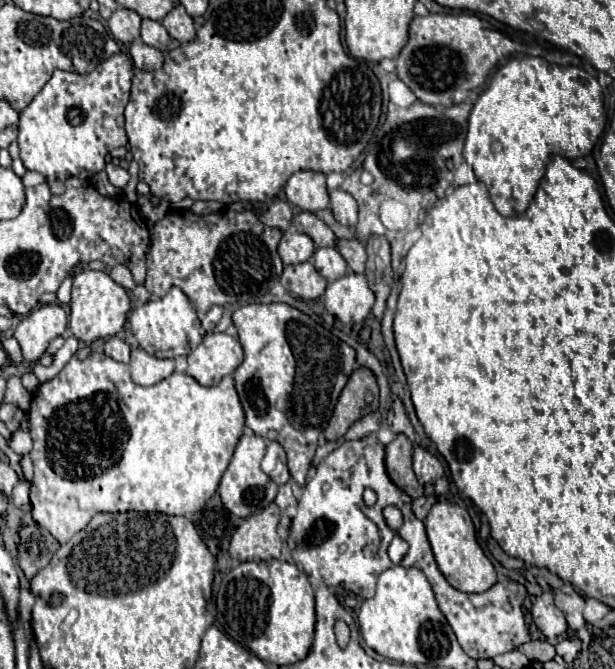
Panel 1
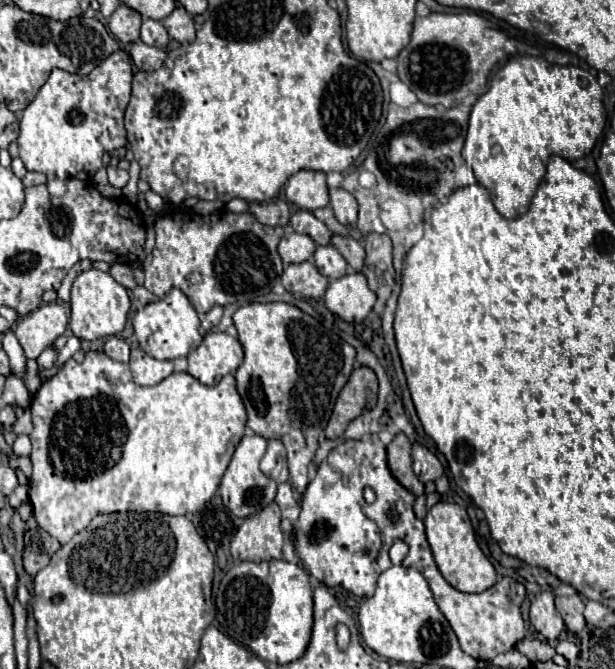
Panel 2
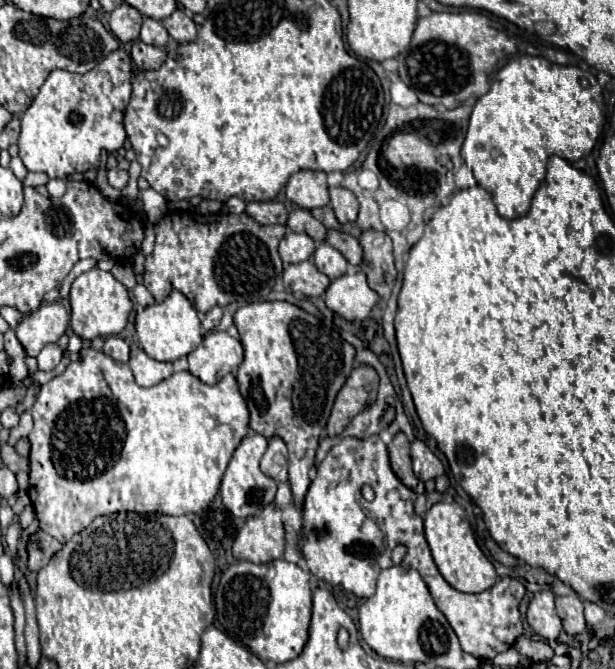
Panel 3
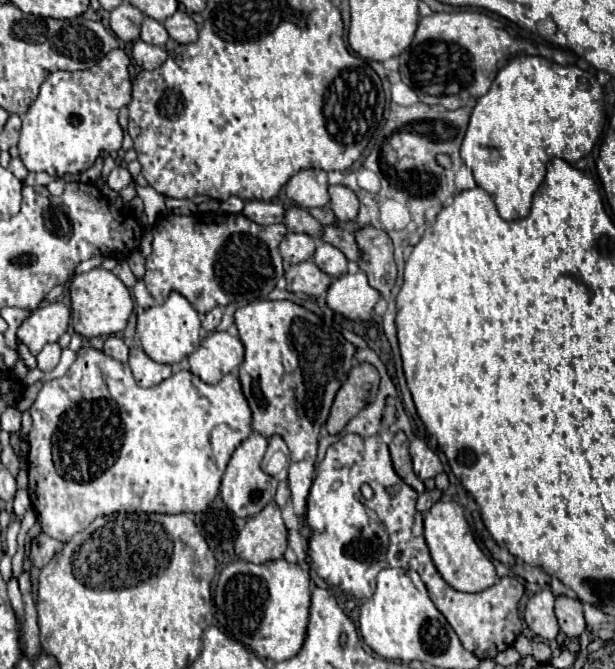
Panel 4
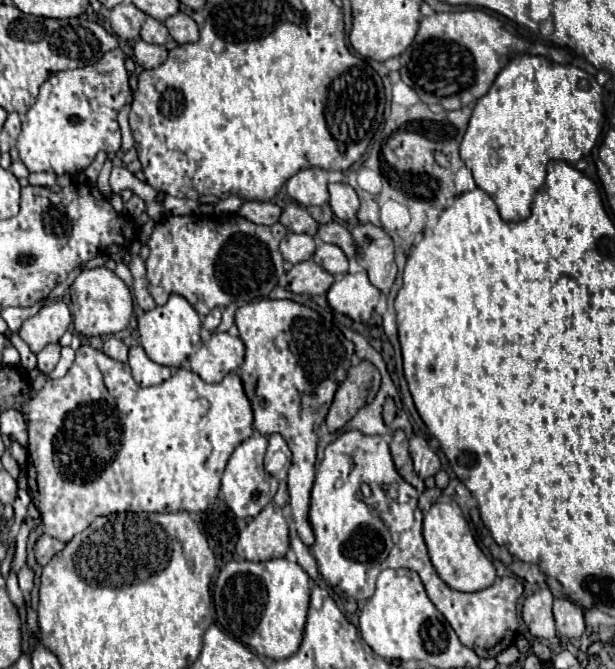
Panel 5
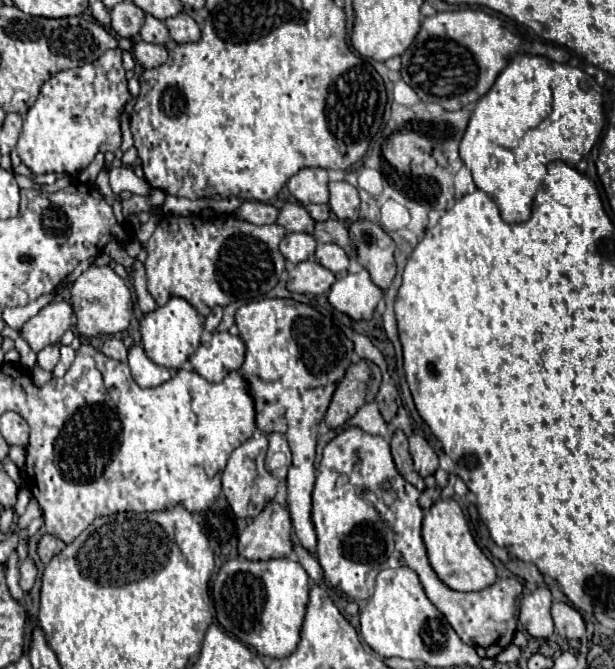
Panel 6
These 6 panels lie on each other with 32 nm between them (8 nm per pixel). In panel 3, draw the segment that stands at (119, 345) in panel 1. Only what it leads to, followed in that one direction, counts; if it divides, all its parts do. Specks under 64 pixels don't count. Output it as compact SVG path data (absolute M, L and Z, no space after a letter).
M108 336L102 350L118 362L128 362L128 344L120 336Z

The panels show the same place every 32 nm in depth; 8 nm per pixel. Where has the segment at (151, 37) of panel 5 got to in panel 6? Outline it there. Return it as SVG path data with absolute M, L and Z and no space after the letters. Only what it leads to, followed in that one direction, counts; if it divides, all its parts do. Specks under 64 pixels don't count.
M148 14L148 16L146 16L146 22L144 22L142 30L140 30L140 38L142 38L144 42L166 44L168 38L170 38L170 34L168 34L168 28L166 28L166 24L164 24L162 20L158 20L158 18L154 18L154 16Z

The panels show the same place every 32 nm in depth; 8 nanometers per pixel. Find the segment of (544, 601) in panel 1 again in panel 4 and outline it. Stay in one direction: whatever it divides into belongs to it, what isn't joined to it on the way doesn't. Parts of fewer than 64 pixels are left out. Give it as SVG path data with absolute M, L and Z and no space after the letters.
M548 588L540 590L528 598L526 610L524 610L524 620L536 636L550 640L550 642L556 640L558 620L554 614L554 594Z

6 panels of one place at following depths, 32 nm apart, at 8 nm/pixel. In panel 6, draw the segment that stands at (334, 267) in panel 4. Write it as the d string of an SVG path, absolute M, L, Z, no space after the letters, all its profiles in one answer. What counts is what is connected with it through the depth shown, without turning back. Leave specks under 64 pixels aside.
M318 244L314 258L318 264L322 264L324 268L328 268L334 274L348 270L348 264L350 264L348 254L338 244Z

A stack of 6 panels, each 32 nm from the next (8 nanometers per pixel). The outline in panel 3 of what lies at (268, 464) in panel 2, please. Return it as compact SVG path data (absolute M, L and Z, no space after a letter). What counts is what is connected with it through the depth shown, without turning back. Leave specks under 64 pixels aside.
M280 436L270 438L268 450L260 462L260 468L264 474L270 474L274 480L286 480L286 468L288 468L288 450Z

